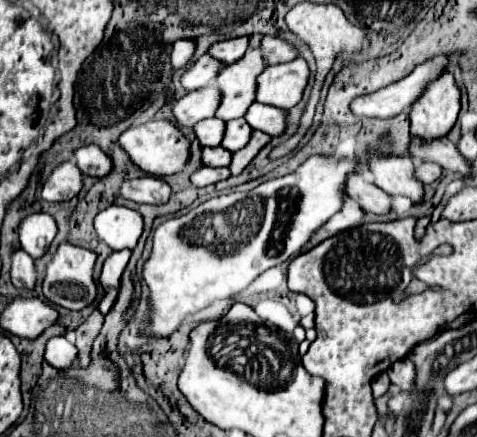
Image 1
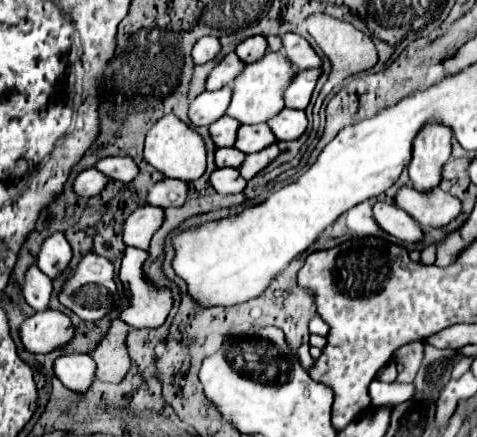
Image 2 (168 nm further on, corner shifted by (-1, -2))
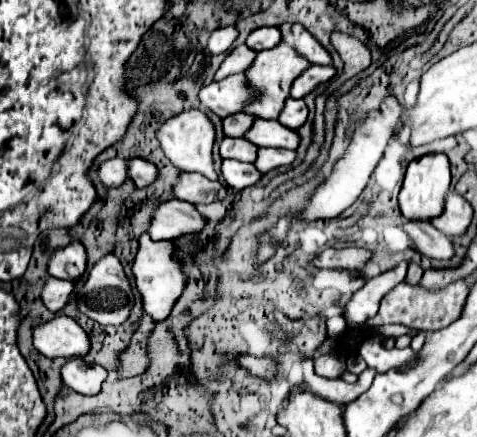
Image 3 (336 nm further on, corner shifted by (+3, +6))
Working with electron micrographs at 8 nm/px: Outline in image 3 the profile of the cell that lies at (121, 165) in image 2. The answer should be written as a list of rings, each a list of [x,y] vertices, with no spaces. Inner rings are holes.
[[[129,158],[127,174],[137,184],[137,188],[141,188],[141,186],[151,184],[151,180],[155,180],[155,166],[143,158]]]

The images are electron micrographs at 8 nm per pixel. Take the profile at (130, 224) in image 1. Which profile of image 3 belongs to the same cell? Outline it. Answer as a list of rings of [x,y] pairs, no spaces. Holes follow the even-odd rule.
[[[167,200],[155,208],[147,232],[151,240],[171,240],[183,234],[197,234],[203,224],[205,220],[193,204],[183,200]]]

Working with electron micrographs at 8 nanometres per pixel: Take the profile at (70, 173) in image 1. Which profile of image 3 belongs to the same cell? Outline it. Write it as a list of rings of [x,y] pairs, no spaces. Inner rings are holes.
[[[121,158],[107,160],[107,162],[97,166],[97,176],[99,176],[101,184],[107,186],[107,188],[109,186],[119,186],[127,178],[127,162],[123,162]]]

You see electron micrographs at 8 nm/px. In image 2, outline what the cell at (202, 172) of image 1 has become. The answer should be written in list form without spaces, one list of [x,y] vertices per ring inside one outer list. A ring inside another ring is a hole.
[[[219,168],[211,174],[211,184],[219,194],[239,194],[245,190],[247,180],[235,168]]]

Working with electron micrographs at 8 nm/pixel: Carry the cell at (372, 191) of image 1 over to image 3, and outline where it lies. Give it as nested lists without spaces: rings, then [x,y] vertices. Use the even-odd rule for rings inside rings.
[[[405,220],[403,230],[409,234],[421,254],[427,254],[431,258],[451,258],[453,246],[449,244],[449,238],[435,230],[431,224],[423,220]]]

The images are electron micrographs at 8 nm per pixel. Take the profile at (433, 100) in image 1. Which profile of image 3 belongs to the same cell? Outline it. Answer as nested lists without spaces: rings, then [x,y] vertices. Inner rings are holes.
[[[425,154],[421,158],[415,158],[409,162],[405,172],[405,182],[399,192],[399,208],[405,218],[417,218],[417,220],[429,220],[431,216],[439,216],[443,212],[443,200],[447,196],[451,182],[449,174],[449,160],[445,154]]]

